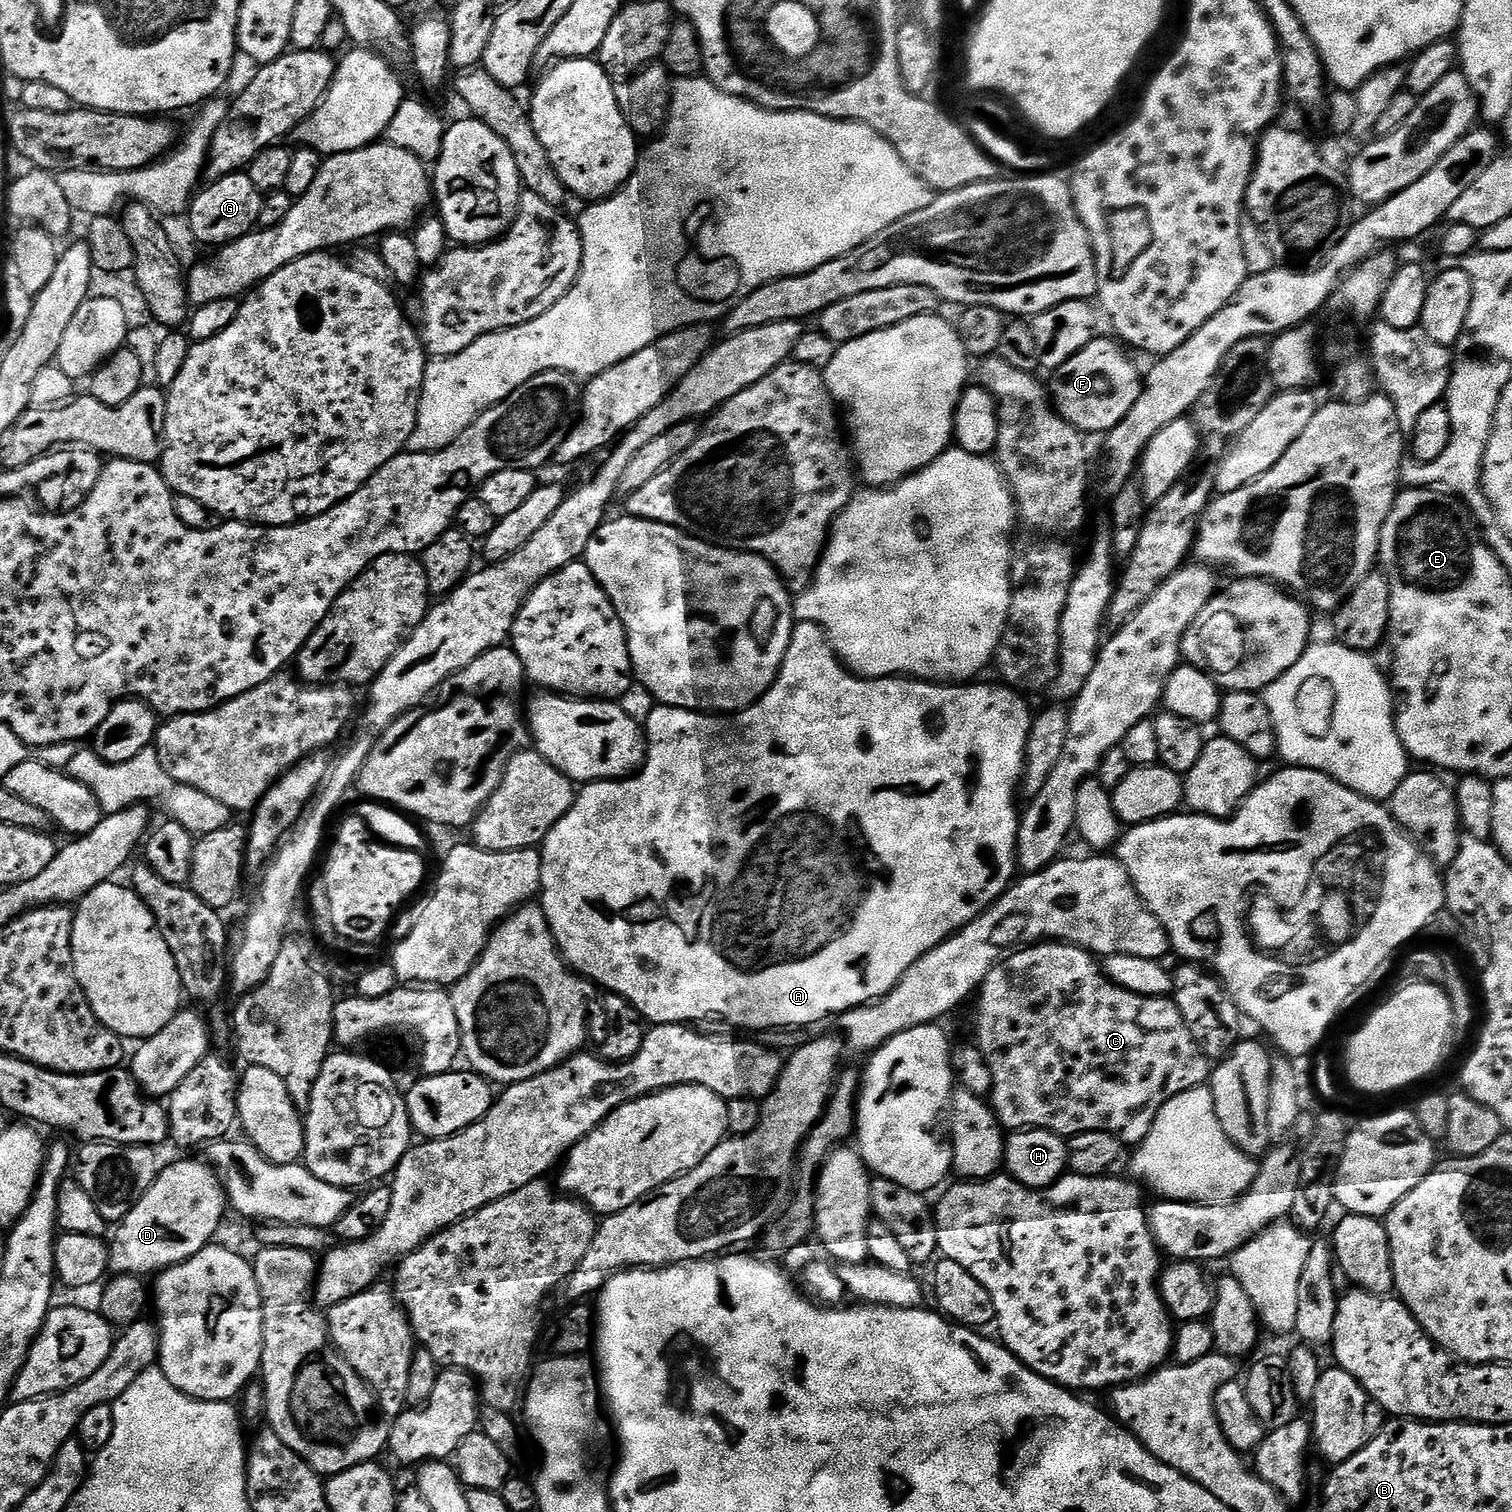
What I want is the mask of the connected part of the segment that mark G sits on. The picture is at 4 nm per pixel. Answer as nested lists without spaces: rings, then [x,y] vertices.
[[[247,171],[235,172],[221,180],[211,181],[207,186],[209,188],[201,187],[193,195],[186,213],[188,228],[198,243],[223,246],[242,238],[257,227],[265,197],[254,186],[254,182],[250,182]]]

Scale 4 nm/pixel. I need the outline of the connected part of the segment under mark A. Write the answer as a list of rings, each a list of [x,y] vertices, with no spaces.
[[[801,620],[801,621],[799,621],[799,623],[797,623],[797,624],[796,624],[796,625],[795,625],[795,627],[793,627],[793,630],[792,630],[792,637],[791,637],[791,638],[790,638],[790,646],[789,646],[789,647],[788,647],[788,649],[787,649],[787,650],[786,650],[786,654],[785,654],[785,655],[784,655],[784,661],[782,661],[782,662],[781,662],[781,663],[780,663],[780,673],[778,673],[778,674],[777,674],[777,676],[776,676],[776,681],[775,681],[775,682],[774,682],[774,683],[773,683],[773,684],[772,684],[772,685],[770,685],[770,687],[768,687],[768,688],[767,688],[767,690],[766,690],[766,691],[765,691],[765,692],[764,692],[764,695],[763,695],[763,696],[761,696],[761,697],[760,697],[760,699],[758,699],[758,700],[755,700],[755,702],[753,702],[753,703],[752,703],[752,704],[751,704],[751,705],[750,705],[750,706],[749,706],[749,707],[748,707],[748,708],[743,708],[743,710],[742,710],[742,711],[741,711],[741,712],[737,712],[737,713],[735,713],[735,714],[705,714],[705,713],[702,713],[702,712],[692,712],[692,711],[691,711],[691,710],[690,710],[690,709],[689,709],[689,708],[670,708],[670,707],[667,707],[667,706],[657,706],[657,708],[655,708],[655,709],[654,709],[654,711],[652,711],[652,713],[651,713],[651,714],[650,714],[650,718],[649,718],[649,719],[648,719],[648,723],[647,723],[647,725],[646,725],[646,755],[645,755],[645,757],[644,757],[644,763],[643,763],[643,765],[642,765],[642,767],[641,767],[641,768],[640,768],[640,769],[639,769],[639,771],[637,771],[637,772],[636,772],[636,773],[635,773],[635,774],[632,774],[632,775],[629,775],[629,776],[628,776],[628,777],[627,777],[627,778],[621,778],[621,779],[618,779],[618,780],[594,780],[594,781],[591,781],[591,782],[588,782],[588,783],[585,783],[585,784],[584,784],[584,785],[583,785],[583,787],[581,787],[581,788],[580,788],[580,789],[579,789],[579,791],[577,791],[577,794],[576,794],[576,801],[574,801],[574,803],[573,803],[573,804],[572,804],[572,805],[571,805],[571,806],[570,806],[570,810],[569,810],[569,811],[568,811],[568,813],[566,813],[566,814],[565,814],[565,816],[564,816],[564,817],[562,817],[562,819],[561,819],[561,820],[560,820],[560,821],[559,821],[559,822],[558,822],[558,823],[557,823],[557,824],[555,824],[555,825],[554,825],[554,827],[552,827],[552,829],[551,829],[551,830],[550,830],[550,834],[549,834],[549,835],[548,835],[548,837],[547,837],[547,838],[545,838],[545,840],[544,840],[544,843],[543,843],[543,845],[542,845],[542,847],[541,847],[541,848],[540,848],[540,849],[539,849],[539,853],[540,853],[540,861],[541,861],[541,862],[542,862],[542,878],[541,878],[541,879],[540,879],[540,891],[539,891],[539,893],[538,893],[538,904],[539,904],[539,907],[541,907],[541,908],[543,908],[543,910],[544,910],[544,916],[545,916],[545,917],[546,917],[546,918],[547,918],[547,919],[548,919],[548,925],[549,925],[549,926],[550,926],[550,930],[551,930],[551,931],[552,931],[552,937],[554,937],[554,938],[555,938],[555,939],[556,939],[556,946],[557,946],[557,948],[559,948],[559,950],[560,950],[560,955],[561,955],[561,956],[563,956],[563,958],[564,958],[564,962],[565,962],[565,964],[567,964],[567,965],[568,965],[568,967],[569,967],[569,968],[571,968],[571,969],[572,969],[572,971],[573,971],[573,972],[575,972],[575,973],[577,973],[577,974],[579,974],[579,975],[581,975],[581,976],[583,976],[583,977],[584,977],[584,979],[585,979],[585,980],[587,980],[587,981],[589,981],[589,982],[591,982],[591,983],[592,983],[592,984],[593,984],[593,985],[595,985],[595,987],[596,987],[596,988],[597,988],[597,989],[600,989],[600,988],[605,988],[605,989],[604,989],[604,990],[603,990],[603,991],[604,991],[604,992],[605,992],[605,993],[608,993],[608,994],[611,994],[611,995],[614,995],[614,996],[621,996],[621,997],[622,997],[622,998],[626,998],[626,999],[627,999],[627,1000],[628,1000],[628,1001],[630,1001],[630,1002],[631,1002],[631,1004],[633,1004],[633,1005],[634,1005],[634,1006],[635,1006],[635,1008],[636,1008],[636,1009],[637,1009],[637,1010],[639,1010],[639,1011],[640,1011],[640,1015],[641,1015],[641,1017],[643,1017],[643,1019],[644,1019],[644,1020],[645,1020],[645,1021],[647,1021],[647,1023],[648,1023],[648,1024],[649,1024],[649,1025],[652,1025],[652,1026],[655,1026],[655,1025],[657,1025],[657,1024],[683,1024],[683,1025],[687,1025],[687,1024],[688,1024],[688,1023],[689,1023],[689,1022],[696,1022],[696,1021],[692,1021],[692,1020],[704,1020],[704,1019],[706,1019],[706,1018],[707,1018],[707,1016],[721,1016],[721,1018],[722,1018],[722,1019],[724,1019],[724,1020],[725,1020],[725,1022],[726,1022],[726,1023],[728,1023],[728,1024],[733,1024],[733,1026],[734,1026],[734,1027],[736,1027],[736,1028],[744,1028],[744,1029],[743,1029],[743,1030],[767,1030],[767,1029],[769,1029],[769,1028],[803,1028],[803,1027],[805,1027],[805,1026],[813,1026],[813,1025],[812,1025],[812,1024],[816,1024],[816,1023],[818,1023],[818,1022],[819,1022],[819,1020],[824,1020],[824,1019],[826,1019],[826,1018],[827,1018],[827,1016],[833,1016],[833,1018],[836,1018],[836,1017],[839,1017],[839,1016],[840,1016],[840,1015],[841,1015],[841,1014],[843,1014],[843,1013],[845,1013],[845,1012],[849,1012],[849,1010],[850,1010],[850,1009],[851,1009],[851,1008],[863,1008],[863,1007],[864,1007],[864,1005],[865,1005],[865,1004],[870,1004],[870,1003],[873,1003],[873,1002],[875,1002],[875,1001],[877,1001],[877,1000],[879,1000],[879,999],[880,999],[880,997],[881,997],[881,996],[884,996],[884,995],[886,995],[886,994],[887,994],[887,992],[889,992],[889,991],[890,991],[890,990],[891,990],[891,989],[892,989],[892,987],[894,987],[894,985],[895,985],[895,984],[897,984],[897,983],[898,983],[898,981],[899,981],[899,980],[900,980],[900,979],[902,979],[902,978],[903,978],[903,977],[904,977],[904,975],[905,975],[905,974],[906,974],[906,970],[910,970],[910,966],[914,966],[914,962],[918,962],[918,958],[922,958],[922,954],[926,954],[926,953],[927,953],[927,952],[929,952],[929,951],[930,951],[930,950],[934,950],[934,946],[938,946],[938,945],[939,945],[939,944],[941,944],[941,943],[942,943],[942,942],[943,942],[943,940],[946,940],[946,939],[948,939],[948,937],[949,937],[949,936],[953,936],[953,934],[954,934],[954,933],[956,933],[956,932],[957,932],[957,931],[958,931],[958,930],[959,930],[959,928],[965,928],[965,927],[966,927],[966,926],[967,926],[967,925],[968,925],[968,923],[970,923],[970,921],[972,921],[972,920],[973,920],[973,919],[974,919],[974,918],[978,918],[978,917],[979,917],[979,916],[980,916],[980,914],[981,914],[981,912],[983,912],[983,911],[984,911],[984,909],[985,909],[985,908],[991,908],[991,907],[992,907],[992,905],[993,905],[993,904],[995,904],[995,903],[996,903],[996,901],[997,901],[997,900],[999,900],[999,899],[1000,899],[1000,897],[1001,897],[1001,896],[1003,896],[1003,895],[1004,895],[1004,893],[1005,893],[1005,892],[1007,892],[1007,891],[1008,891],[1008,889],[1009,889],[1009,888],[1011,888],[1011,887],[1012,887],[1012,885],[1013,885],[1013,883],[1014,883],[1014,881],[1015,881],[1015,880],[1016,880],[1016,879],[1017,879],[1017,876],[1018,876],[1018,865],[1017,865],[1017,862],[1016,862],[1016,843],[1017,843],[1017,842],[1018,842],[1018,832],[1019,832],[1019,830],[1020,830],[1020,817],[1021,817],[1021,815],[1022,815],[1022,812],[1021,812],[1021,809],[1020,809],[1020,808],[1019,808],[1019,807],[1018,807],[1018,808],[1017,808],[1017,809],[1016,809],[1016,792],[1017,792],[1017,796],[1018,796],[1018,789],[1019,789],[1019,788],[1020,788],[1020,787],[1021,787],[1021,784],[1022,784],[1022,781],[1023,781],[1023,779],[1024,779],[1024,763],[1025,763],[1025,762],[1026,762],[1026,750],[1027,750],[1027,749],[1028,749],[1028,735],[1029,735],[1029,734],[1030,734],[1030,730],[1031,730],[1031,729],[1032,729],[1032,721],[1033,721],[1033,719],[1034,719],[1034,712],[1033,712],[1033,709],[1031,709],[1031,710],[1030,710],[1030,709],[1028,709],[1028,704],[1027,704],[1027,702],[1026,702],[1026,701],[1024,701],[1024,700],[1027,700],[1027,699],[1025,699],[1025,697],[1024,697],[1024,696],[1023,696],[1023,695],[1021,695],[1021,693],[1019,693],[1019,692],[1017,692],[1017,691],[1016,691],[1016,689],[1014,689],[1014,688],[1009,688],[1009,687],[1007,687],[1007,686],[1005,686],[1005,685],[1004,685],[1004,684],[1003,684],[1003,683],[1000,683],[1000,682],[995,682],[995,683],[996,683],[996,684],[976,684],[976,683],[977,683],[977,682],[972,682],[972,683],[969,683],[969,684],[968,684],[968,685],[967,685],[967,686],[945,686],[945,685],[944,685],[944,684],[943,684],[943,683],[940,683],[940,682],[929,682],[929,681],[926,681],[926,680],[921,680],[921,679],[919,679],[919,678],[861,678],[861,677],[860,677],[860,676],[858,676],[858,675],[856,675],[856,674],[853,674],[853,673],[852,673],[852,672],[851,672],[851,671],[849,671],[849,669],[848,669],[848,668],[847,668],[847,667],[845,667],[845,665],[844,665],[844,664],[843,664],[843,663],[841,663],[841,661],[840,661],[840,660],[839,660],[839,659],[838,659],[838,657],[837,657],[837,655],[836,655],[836,653],[835,653],[835,652],[833,652],[833,650],[832,650],[832,646],[831,646],[831,644],[829,644],[829,642],[828,642],[828,638],[827,638],[827,636],[825,636],[825,634],[824,634],[824,632],[823,632],[823,630],[822,630],[822,629],[820,629],[820,627],[818,627],[818,625],[816,625],[816,624],[811,624],[811,623],[810,623],[810,621],[809,621],[809,620]]]

